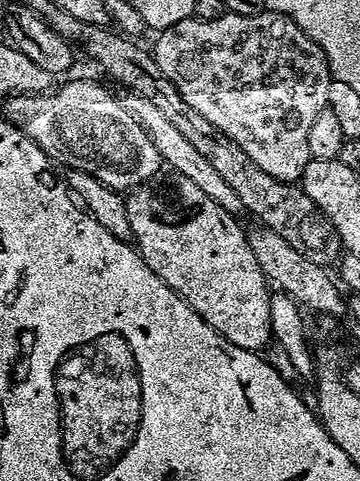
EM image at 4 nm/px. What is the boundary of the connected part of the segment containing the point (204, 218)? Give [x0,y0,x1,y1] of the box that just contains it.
[127,177,273,350]

